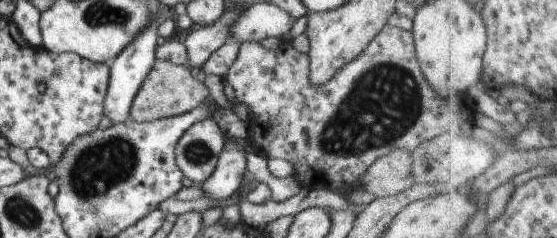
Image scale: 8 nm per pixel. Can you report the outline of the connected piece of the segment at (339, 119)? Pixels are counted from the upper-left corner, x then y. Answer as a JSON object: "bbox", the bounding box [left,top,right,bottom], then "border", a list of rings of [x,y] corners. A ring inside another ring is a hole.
{"bbox":[225,26,461,195],"border":[[[385,26],[375,37],[373,41],[367,46],[367,49],[358,55],[353,61],[344,65],[327,83],[320,85],[313,85],[311,83],[311,77],[309,77],[309,55],[308,53],[301,53],[297,51],[291,43],[282,43],[274,51],[267,50],[259,45],[258,42],[242,43],[238,47],[237,57],[233,61],[233,65],[229,68],[225,81],[233,87],[236,95],[236,99],[245,103],[251,111],[250,122],[250,136],[249,141],[252,147],[259,154],[269,155],[272,158],[285,159],[289,163],[293,163],[294,171],[301,179],[299,179],[299,185],[306,187],[307,189],[323,189],[328,188],[331,191],[339,192],[342,195],[349,195],[352,190],[359,190],[359,185],[363,180],[363,175],[367,173],[367,169],[375,163],[375,160],[379,157],[385,157],[389,155],[394,149],[403,149],[407,153],[412,153],[417,147],[425,142],[434,140],[443,133],[449,133],[449,131],[459,131],[459,125],[461,125],[461,111],[459,107],[449,107],[445,103],[449,103],[447,99],[441,99],[435,95],[435,91],[429,87],[427,83],[427,77],[423,75],[423,69],[419,65],[419,59],[417,59],[416,47],[412,36],[412,31],[407,31],[403,28],[396,28],[393,26]]]}

